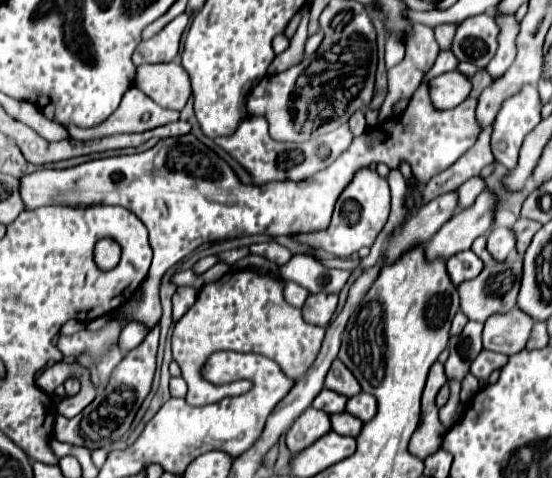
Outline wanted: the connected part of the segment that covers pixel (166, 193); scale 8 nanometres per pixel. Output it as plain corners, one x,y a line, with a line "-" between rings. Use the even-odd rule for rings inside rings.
421,83
401,117
391,117
389,121
367,129
363,135
353,139
351,147
331,167
297,183
275,181
261,187
243,185
219,155
205,147
195,135
187,133
181,137
161,139
155,147
135,155
87,161
63,171
39,169
21,177
19,193
25,211
43,205
121,205
139,215
149,231
153,263
147,283
141,285
141,301
129,301
125,305
125,315
119,319
141,321
151,329
161,319
159,283
163,273
193,249
215,239
257,233
299,235
325,231
329,227
335,201
353,179
353,173
369,167
371,163
385,163
389,169
399,169
405,161
411,165
415,181
425,185
433,175
451,167
469,147
473,147
481,133
475,125
477,121
473,121
475,103
477,99
465,99
455,109
437,111
429,105
427,83

